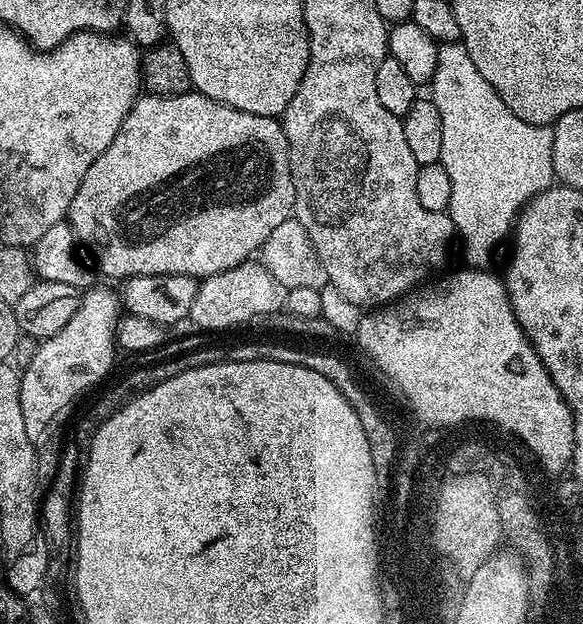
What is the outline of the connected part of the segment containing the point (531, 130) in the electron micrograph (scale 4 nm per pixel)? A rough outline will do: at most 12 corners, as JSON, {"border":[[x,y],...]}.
{"border":[[461,42],[438,45],[448,216],[470,267],[554,185],[519,120]]}

